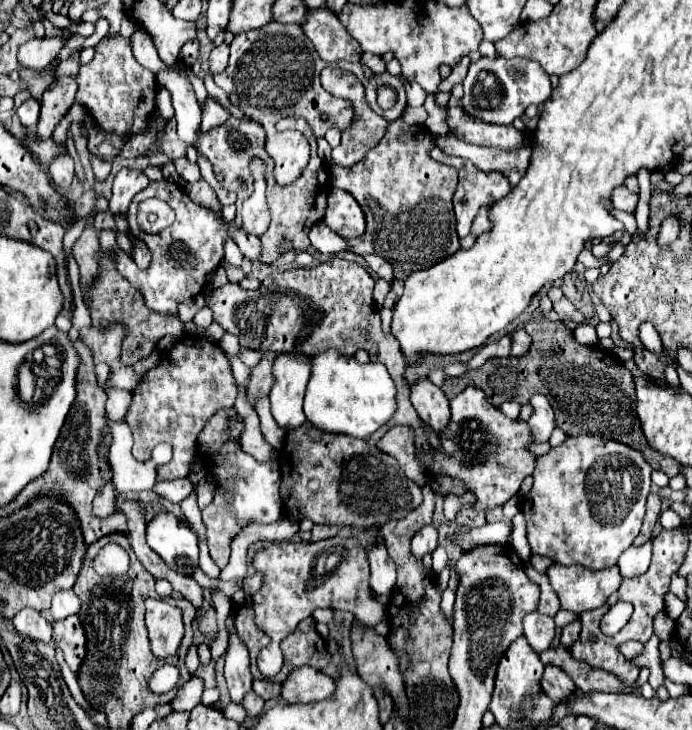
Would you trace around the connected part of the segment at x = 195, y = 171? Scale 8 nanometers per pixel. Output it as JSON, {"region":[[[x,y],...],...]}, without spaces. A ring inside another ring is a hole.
{"region":[[[176,158],[176,160],[174,160],[174,166],[176,166],[176,172],[178,172],[186,182],[198,182],[198,180],[202,178],[198,164],[188,162],[188,158]]]}

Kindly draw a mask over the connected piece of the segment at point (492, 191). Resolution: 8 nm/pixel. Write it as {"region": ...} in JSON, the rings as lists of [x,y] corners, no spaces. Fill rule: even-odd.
{"region":[[[432,148],[430,156],[442,164],[454,166],[460,172],[458,190],[454,194],[454,212],[458,236],[464,238],[470,234],[470,226],[478,210],[482,206],[492,206],[494,202],[502,200],[512,190],[512,186],[500,174],[482,174],[474,168],[472,162],[446,156],[438,148]]]}

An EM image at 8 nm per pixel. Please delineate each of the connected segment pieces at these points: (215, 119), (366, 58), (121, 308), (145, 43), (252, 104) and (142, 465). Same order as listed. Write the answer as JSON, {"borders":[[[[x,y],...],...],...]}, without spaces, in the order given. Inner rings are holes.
{"borders":[[[[208,98],[206,104],[202,106],[202,128],[204,128],[204,132],[224,124],[228,118],[230,118],[230,114],[212,98]]],[[[364,52],[360,60],[362,60],[362,64],[364,64],[364,66],[372,68],[374,72],[384,72],[384,70],[386,70],[386,64],[384,64],[384,62],[382,62],[382,58],[380,58],[380,56],[376,56],[376,54],[366,54],[366,52]]],[[[100,250],[100,258],[98,258],[98,276],[94,280],[94,284],[90,288],[84,290],[84,302],[90,310],[92,316],[92,324],[100,326],[106,322],[126,322],[130,326],[130,338],[126,338],[126,342],[122,342],[124,348],[124,364],[134,364],[140,358],[148,356],[156,342],[160,338],[164,338],[166,334],[174,334],[180,336],[184,334],[184,324],[178,320],[178,316],[162,316],[162,314],[152,314],[152,310],[146,308],[144,304],[144,296],[114,268],[114,262]]],[[[136,29],[131,36],[132,51],[138,63],[153,73],[168,68],[168,65],[164,65],[160,60],[152,39],[143,34],[147,33],[144,30]]],[[[270,22],[268,26],[262,26],[262,30],[238,34],[232,40],[228,68],[222,74],[216,74],[214,82],[228,94],[236,108],[262,122],[266,130],[284,116],[304,116],[310,122],[316,138],[320,138],[330,126],[346,130],[346,126],[352,122],[350,104],[332,96],[320,84],[320,72],[324,66],[328,64],[318,56],[312,42],[302,32],[302,26]],[[322,112],[326,112],[334,124],[324,124],[320,118]]],[[[107,416],[107,424],[112,432],[112,448],[110,448],[110,466],[114,472],[114,484],[120,494],[136,490],[144,492],[156,484],[156,466],[148,462],[138,462],[132,458],[132,434],[125,422],[113,422]]]]}

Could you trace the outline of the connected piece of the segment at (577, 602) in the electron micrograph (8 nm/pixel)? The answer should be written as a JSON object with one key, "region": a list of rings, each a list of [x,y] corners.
{"region":[[[552,564],[546,574],[562,602],[562,608],[576,614],[600,608],[622,582],[618,566],[586,570],[584,566]]]}

